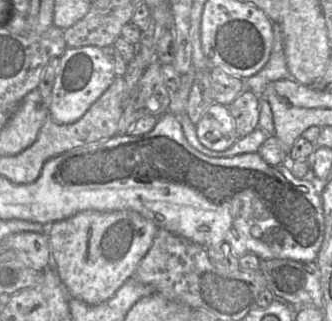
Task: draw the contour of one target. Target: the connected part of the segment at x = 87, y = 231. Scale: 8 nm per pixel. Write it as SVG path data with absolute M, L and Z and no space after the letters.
M132 210L79 212L67 219L53 222L47 227L51 268L59 276L70 298L82 300L90 305L103 303L114 296L117 290L134 276L159 230L151 220Z

